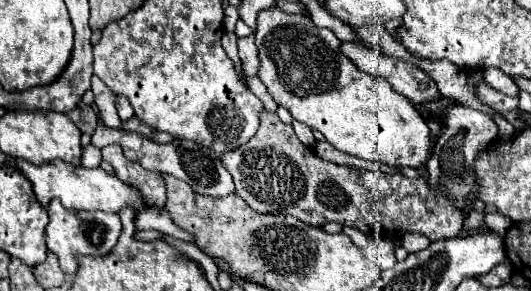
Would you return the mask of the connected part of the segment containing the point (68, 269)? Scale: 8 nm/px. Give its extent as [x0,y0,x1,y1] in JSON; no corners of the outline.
[46,200,122,274]

